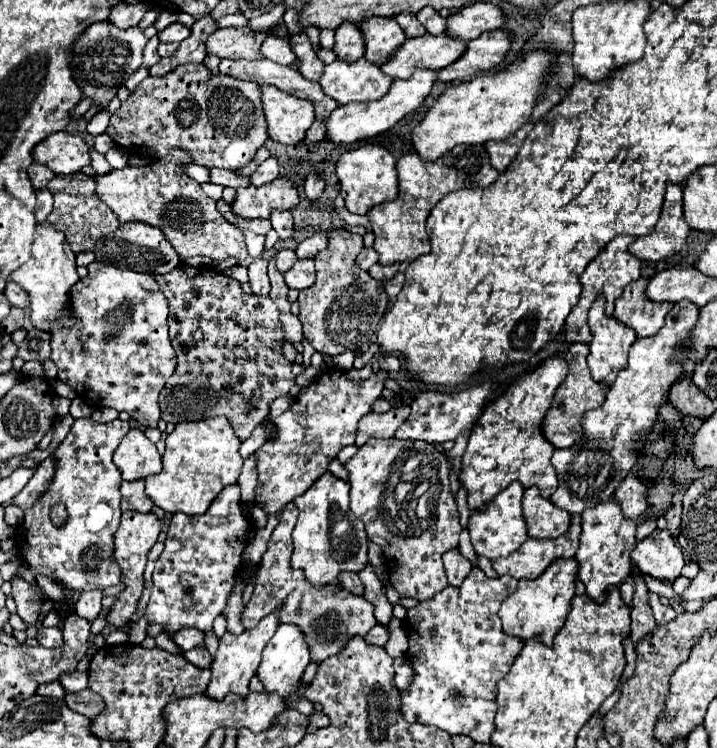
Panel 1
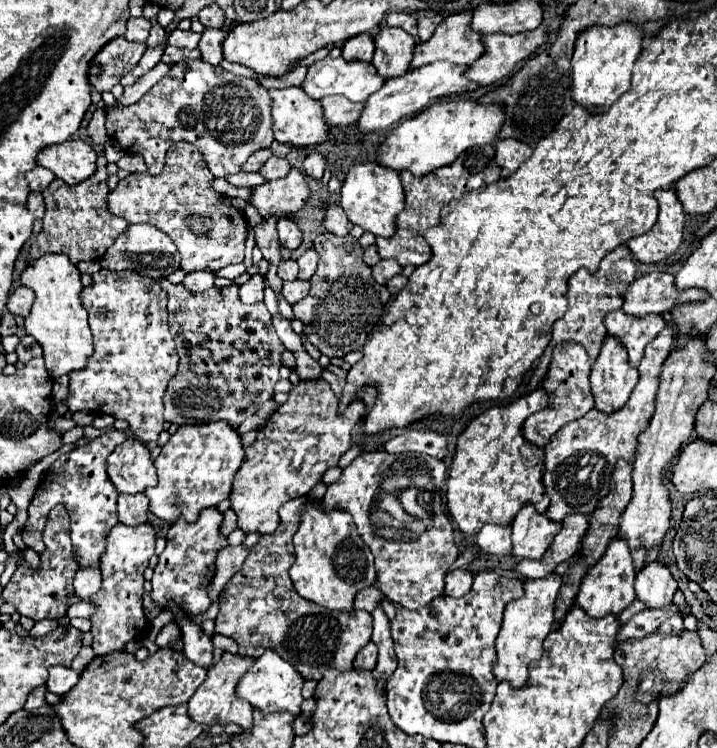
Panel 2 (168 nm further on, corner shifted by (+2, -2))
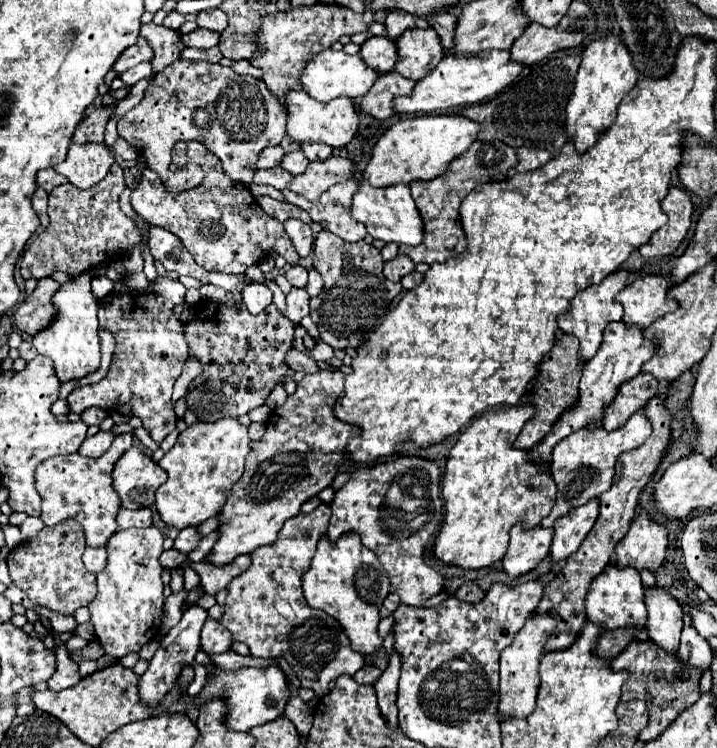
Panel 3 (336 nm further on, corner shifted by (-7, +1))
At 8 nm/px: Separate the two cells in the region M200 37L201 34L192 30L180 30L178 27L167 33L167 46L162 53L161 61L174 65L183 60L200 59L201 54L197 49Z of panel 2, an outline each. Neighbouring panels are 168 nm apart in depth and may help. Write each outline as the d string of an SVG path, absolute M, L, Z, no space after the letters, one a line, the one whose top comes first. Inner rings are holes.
M178 27L167 33L166 43L172 47L185 48L188 50L197 49L201 34L192 30L180 30Z
M167 45L162 53L161 61L164 62L164 64L174 65L183 62L183 60L200 59L200 56L201 54L198 49L188 50Z

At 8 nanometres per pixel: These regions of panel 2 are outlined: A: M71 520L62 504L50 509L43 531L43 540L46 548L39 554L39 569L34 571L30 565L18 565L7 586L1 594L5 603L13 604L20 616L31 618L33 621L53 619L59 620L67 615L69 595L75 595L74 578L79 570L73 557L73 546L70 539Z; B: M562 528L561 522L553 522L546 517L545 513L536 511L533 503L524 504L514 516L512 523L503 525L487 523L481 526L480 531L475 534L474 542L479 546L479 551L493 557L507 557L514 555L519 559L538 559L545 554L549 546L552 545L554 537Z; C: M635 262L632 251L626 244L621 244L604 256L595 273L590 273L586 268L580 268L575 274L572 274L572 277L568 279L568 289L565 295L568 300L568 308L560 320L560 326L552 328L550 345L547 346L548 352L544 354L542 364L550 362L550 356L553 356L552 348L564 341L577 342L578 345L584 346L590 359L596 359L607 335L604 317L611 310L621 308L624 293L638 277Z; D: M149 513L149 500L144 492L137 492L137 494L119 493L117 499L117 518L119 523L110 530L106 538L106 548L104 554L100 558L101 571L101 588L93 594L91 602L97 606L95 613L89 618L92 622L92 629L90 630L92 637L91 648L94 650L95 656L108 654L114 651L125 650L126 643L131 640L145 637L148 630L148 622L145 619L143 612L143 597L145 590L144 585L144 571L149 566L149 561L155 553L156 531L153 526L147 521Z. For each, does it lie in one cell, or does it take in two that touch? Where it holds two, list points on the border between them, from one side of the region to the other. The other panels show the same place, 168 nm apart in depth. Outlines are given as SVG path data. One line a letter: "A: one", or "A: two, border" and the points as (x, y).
A: one
B: two, border (511, 523), (511, 539), (513, 554)
C: one
D: two, border (146, 521), (135, 525), (119, 523)

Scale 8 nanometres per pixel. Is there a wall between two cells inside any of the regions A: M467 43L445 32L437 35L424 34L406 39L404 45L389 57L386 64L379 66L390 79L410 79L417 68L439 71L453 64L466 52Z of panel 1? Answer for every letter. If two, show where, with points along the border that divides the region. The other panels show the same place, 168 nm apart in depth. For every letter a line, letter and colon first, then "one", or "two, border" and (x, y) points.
A: one

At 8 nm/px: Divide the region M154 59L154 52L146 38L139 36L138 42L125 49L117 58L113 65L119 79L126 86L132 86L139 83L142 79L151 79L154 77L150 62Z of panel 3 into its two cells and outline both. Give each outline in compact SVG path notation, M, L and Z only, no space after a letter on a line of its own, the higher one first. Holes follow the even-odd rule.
M139 36L138 42L125 49L119 58L117 58L117 62L113 65L113 69L118 75L121 75L121 73L127 71L127 69L132 69L132 67L147 61L152 62L153 59L154 52L152 46L146 41L146 38Z
M147 61L132 67L132 69L127 69L127 71L118 75L118 77L126 86L132 86L139 83L142 79L150 80L154 77L154 73L152 71L152 66L150 66L150 61Z

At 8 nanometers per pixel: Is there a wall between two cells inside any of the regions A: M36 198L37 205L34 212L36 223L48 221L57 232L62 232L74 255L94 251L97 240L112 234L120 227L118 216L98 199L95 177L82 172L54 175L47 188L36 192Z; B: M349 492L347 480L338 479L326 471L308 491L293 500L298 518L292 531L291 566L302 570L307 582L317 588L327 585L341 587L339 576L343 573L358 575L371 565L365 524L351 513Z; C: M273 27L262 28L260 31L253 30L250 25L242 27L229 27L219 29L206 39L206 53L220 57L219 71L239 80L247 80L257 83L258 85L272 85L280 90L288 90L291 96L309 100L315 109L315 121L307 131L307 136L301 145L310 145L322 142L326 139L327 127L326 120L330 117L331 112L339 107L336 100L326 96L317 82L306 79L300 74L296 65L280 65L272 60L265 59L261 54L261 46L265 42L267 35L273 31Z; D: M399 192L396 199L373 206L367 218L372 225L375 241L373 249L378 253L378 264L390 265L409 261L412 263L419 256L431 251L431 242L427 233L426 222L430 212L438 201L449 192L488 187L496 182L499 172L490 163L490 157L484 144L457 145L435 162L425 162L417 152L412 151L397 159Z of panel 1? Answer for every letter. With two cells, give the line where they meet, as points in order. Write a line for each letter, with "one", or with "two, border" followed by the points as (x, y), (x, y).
A: two, border (46, 189), (52, 196), (52, 208), (46, 217), (47, 220)
B: one
C: two, border (221, 59), (243, 58), (264, 59)
D: one

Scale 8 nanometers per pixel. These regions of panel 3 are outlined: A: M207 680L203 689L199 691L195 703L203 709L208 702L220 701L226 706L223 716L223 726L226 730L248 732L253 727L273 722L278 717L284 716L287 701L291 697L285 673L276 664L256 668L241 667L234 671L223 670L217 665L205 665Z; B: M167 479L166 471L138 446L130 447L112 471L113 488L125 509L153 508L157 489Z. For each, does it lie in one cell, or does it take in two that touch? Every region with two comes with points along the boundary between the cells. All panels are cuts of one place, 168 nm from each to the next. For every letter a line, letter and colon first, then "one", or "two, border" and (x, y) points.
A: one
B: one

